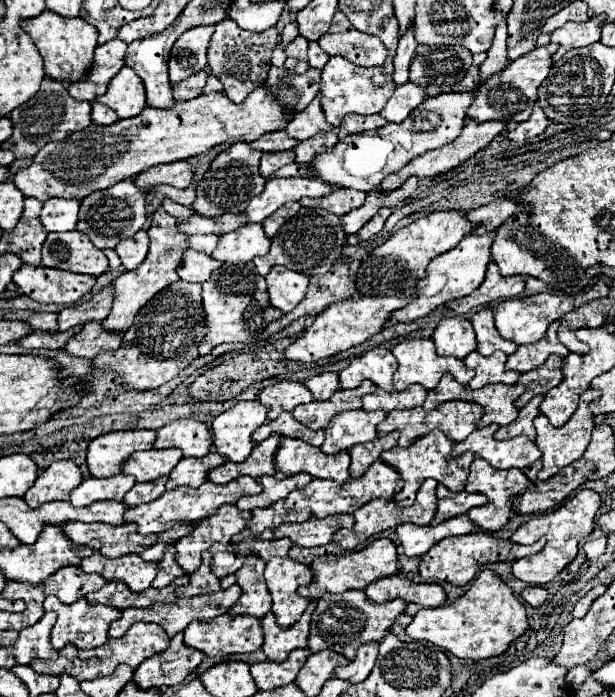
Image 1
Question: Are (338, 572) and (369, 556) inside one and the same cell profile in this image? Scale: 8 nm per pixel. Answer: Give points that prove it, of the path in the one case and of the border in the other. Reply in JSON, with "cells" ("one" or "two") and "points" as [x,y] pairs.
{"cells":"one","points":[[356,570]]}

